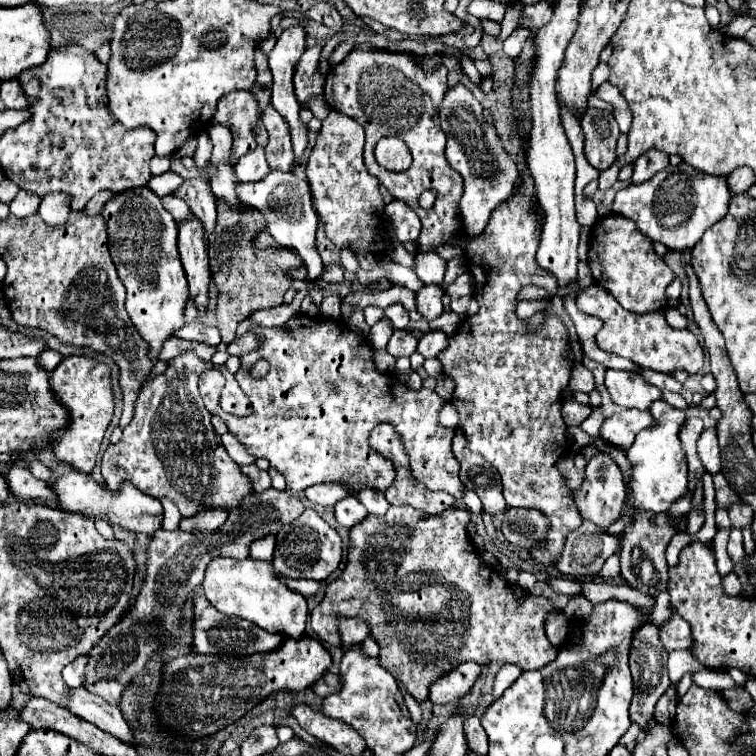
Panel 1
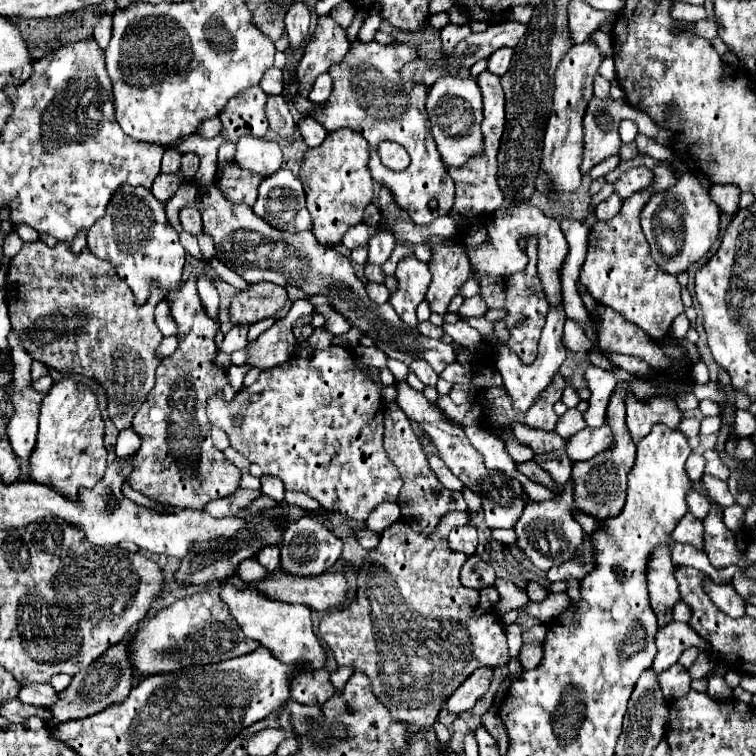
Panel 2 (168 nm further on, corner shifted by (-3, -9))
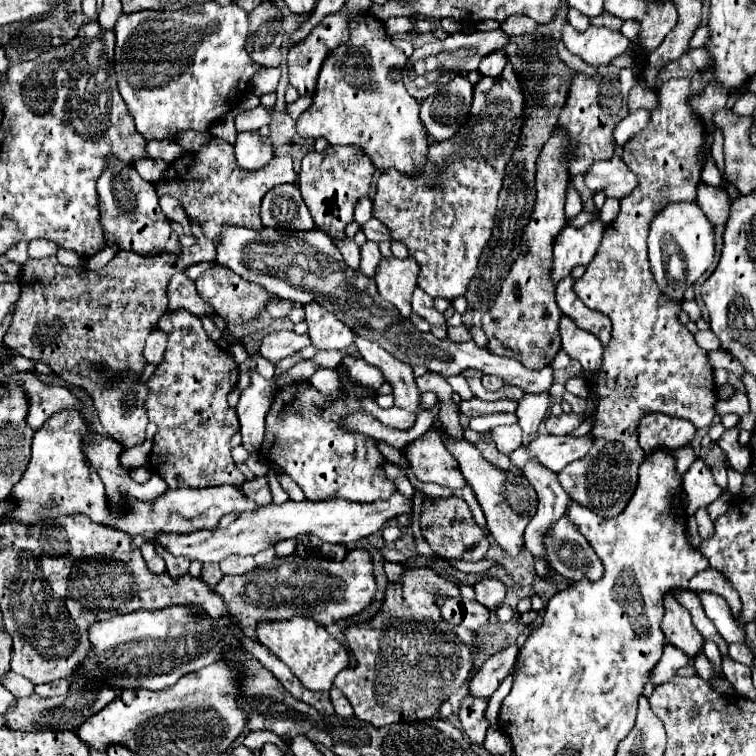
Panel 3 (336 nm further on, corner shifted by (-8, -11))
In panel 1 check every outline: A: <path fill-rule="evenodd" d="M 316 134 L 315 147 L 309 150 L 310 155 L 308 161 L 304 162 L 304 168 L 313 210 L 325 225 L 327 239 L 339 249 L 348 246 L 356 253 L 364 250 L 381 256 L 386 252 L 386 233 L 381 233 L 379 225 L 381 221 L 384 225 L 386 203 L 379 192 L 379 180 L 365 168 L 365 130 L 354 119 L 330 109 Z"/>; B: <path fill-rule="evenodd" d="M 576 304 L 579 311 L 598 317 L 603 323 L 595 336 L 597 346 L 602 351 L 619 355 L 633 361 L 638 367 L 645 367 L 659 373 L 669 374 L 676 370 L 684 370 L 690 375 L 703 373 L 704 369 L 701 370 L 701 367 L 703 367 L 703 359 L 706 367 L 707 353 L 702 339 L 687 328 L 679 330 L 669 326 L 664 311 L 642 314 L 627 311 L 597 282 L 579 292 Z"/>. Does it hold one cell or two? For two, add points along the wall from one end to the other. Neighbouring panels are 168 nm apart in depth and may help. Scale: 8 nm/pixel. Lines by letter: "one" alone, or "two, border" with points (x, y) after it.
A: one
B: one

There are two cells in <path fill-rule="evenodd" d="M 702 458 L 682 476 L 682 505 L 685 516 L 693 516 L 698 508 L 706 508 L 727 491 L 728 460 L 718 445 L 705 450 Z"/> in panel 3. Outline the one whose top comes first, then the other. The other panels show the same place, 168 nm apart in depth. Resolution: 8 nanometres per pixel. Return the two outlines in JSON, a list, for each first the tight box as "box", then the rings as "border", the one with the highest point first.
[{"box":[702,445,728,491],"border":[[[718,445],[713,446],[710,450],[705,450],[702,457],[704,464],[712,472],[713,479],[722,491],[727,491],[728,484],[728,460],[725,452]]]},{"box":[681,457,723,516],"border":[[[701,457],[696,458],[681,479],[685,516],[693,516],[698,508],[706,508],[723,493]]]}]

